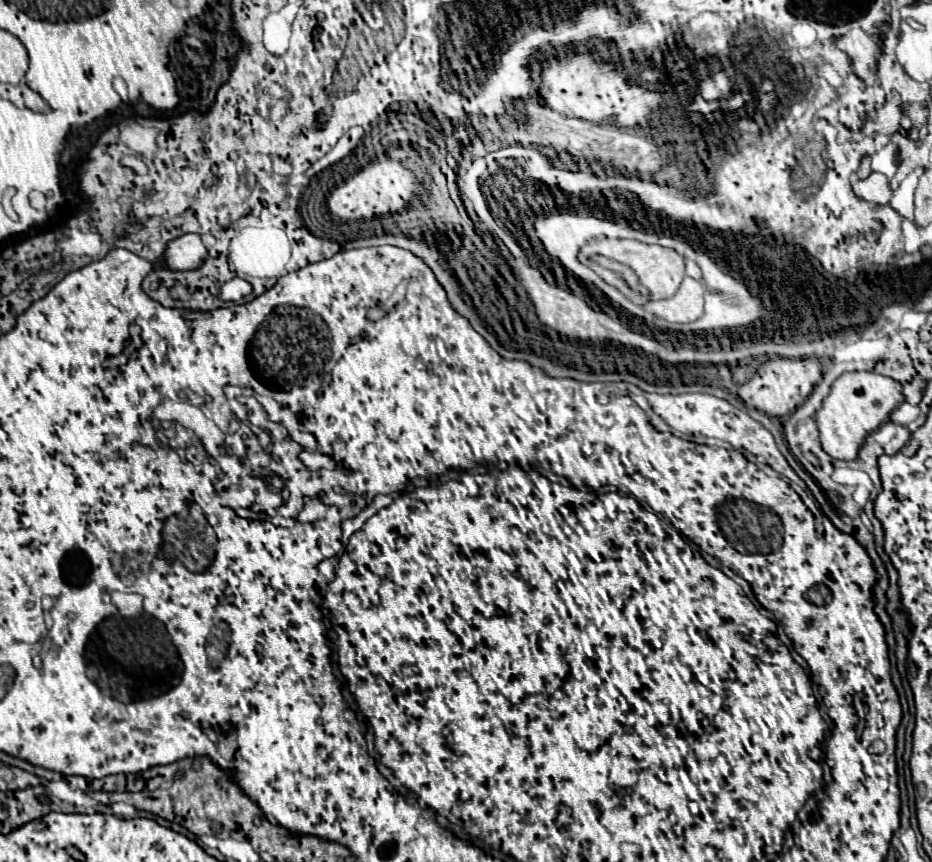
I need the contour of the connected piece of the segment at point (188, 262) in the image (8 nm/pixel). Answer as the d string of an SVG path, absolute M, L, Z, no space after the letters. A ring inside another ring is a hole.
M197 234L175 238L167 244L164 265L170 270L188 271L201 266L205 258L205 246Z

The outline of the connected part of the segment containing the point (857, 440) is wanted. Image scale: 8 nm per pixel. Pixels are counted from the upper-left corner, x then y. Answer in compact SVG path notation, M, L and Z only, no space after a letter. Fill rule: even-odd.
M845 372L841 374L833 386L829 396L825 398L821 410L815 414L817 430L819 430L819 442L823 450L831 458L841 460L855 460L857 452L875 428L879 428L883 422L889 420L889 414L895 410L897 404L901 404L903 392L901 386L881 374L875 372Z

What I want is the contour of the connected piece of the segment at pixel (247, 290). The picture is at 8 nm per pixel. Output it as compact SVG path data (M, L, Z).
M233 278L229 282L225 282L221 286L221 298L223 300L231 300L231 302L239 302L241 298L249 296L253 292L253 286L249 282L245 282L243 278Z

